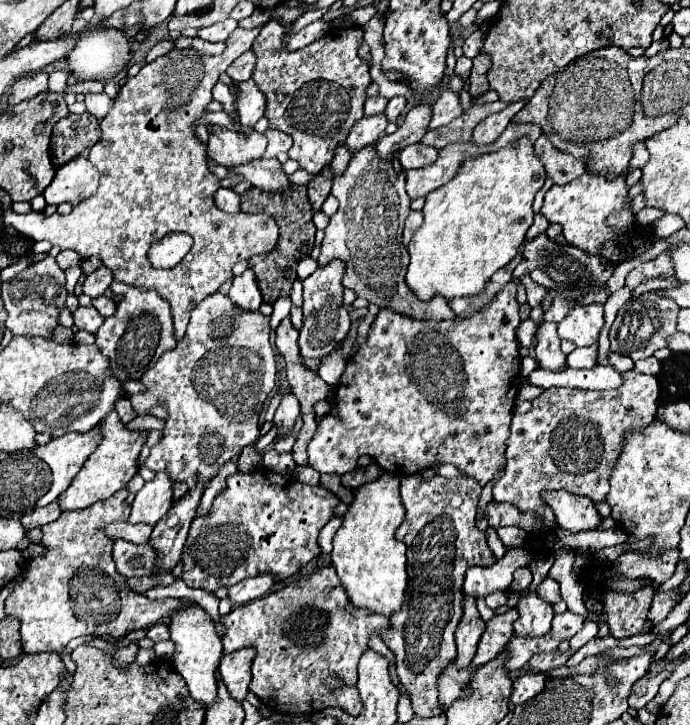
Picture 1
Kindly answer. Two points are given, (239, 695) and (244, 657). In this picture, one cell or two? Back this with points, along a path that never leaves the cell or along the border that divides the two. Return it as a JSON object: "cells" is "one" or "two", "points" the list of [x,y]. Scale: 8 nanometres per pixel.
{"cells":"one","points":[[243,684]]}

